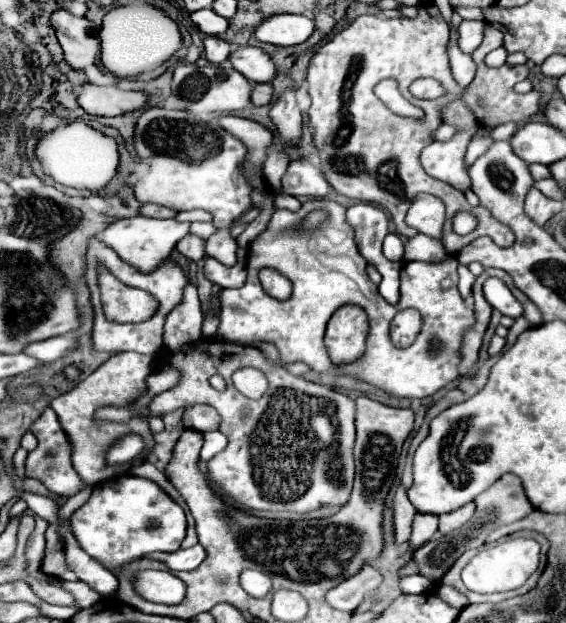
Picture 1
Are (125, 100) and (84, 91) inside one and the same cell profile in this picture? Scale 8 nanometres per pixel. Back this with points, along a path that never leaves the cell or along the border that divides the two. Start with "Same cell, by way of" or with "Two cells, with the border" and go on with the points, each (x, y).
Same cell, by way of (104, 101)

